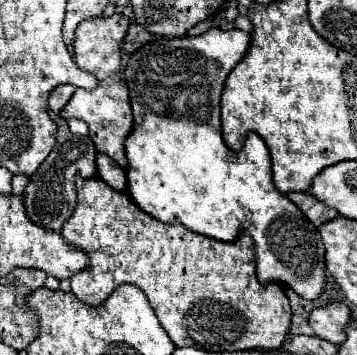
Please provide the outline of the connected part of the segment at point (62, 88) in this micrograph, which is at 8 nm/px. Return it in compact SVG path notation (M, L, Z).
M59 85L59 87L55 87L49 93L49 107L51 107L51 111L59 113L65 107L65 103L71 99L73 91L75 91L73 85Z

